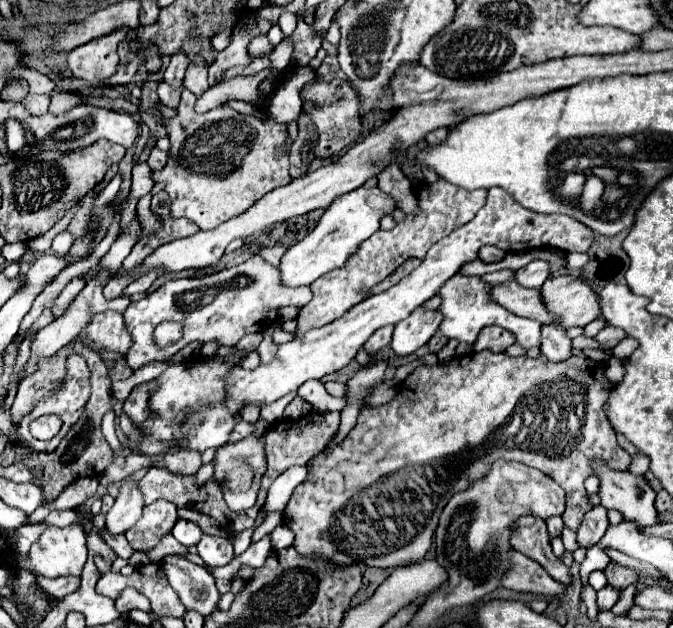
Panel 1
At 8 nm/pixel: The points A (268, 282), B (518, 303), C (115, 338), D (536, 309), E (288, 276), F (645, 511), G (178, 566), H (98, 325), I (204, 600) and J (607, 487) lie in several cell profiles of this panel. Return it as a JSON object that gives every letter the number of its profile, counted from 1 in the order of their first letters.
{"A":1,"B":2,"C":3,"D":2,"E":4,"F":5,"G":6,"H":3,"I":6,"J":5}

